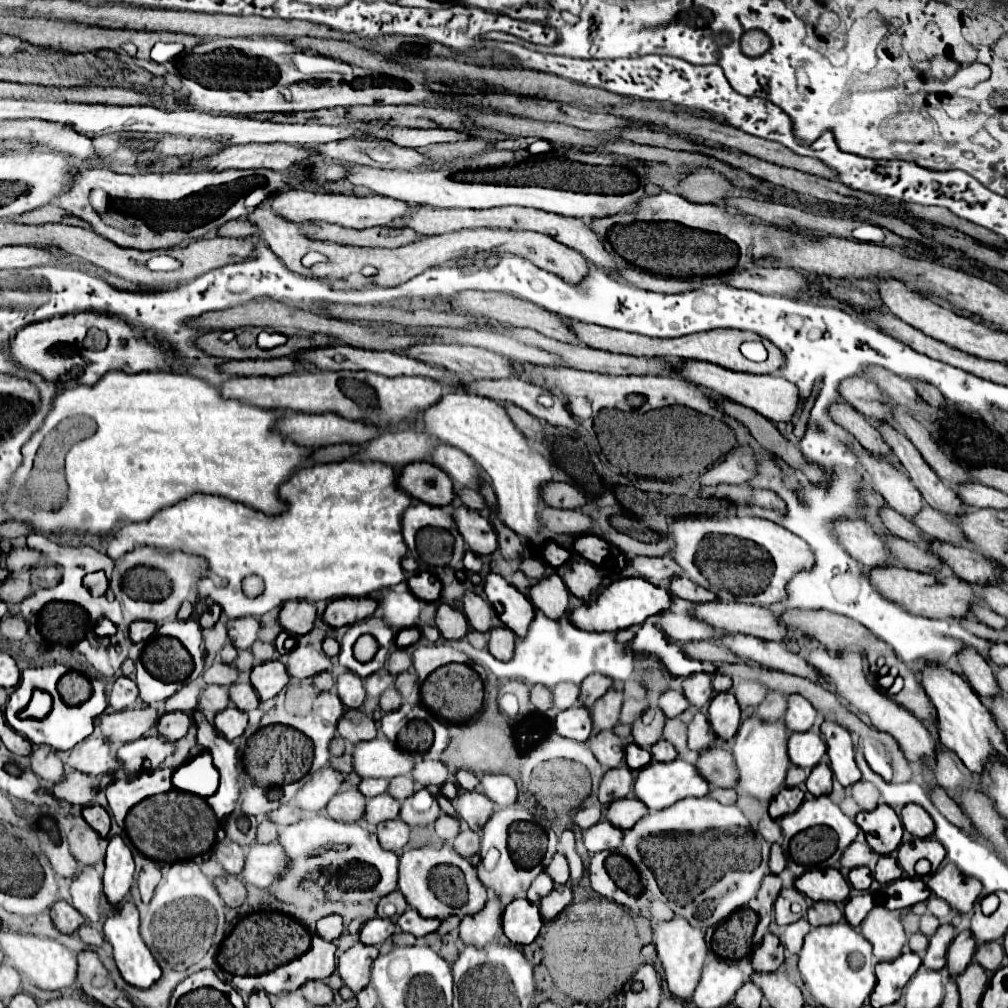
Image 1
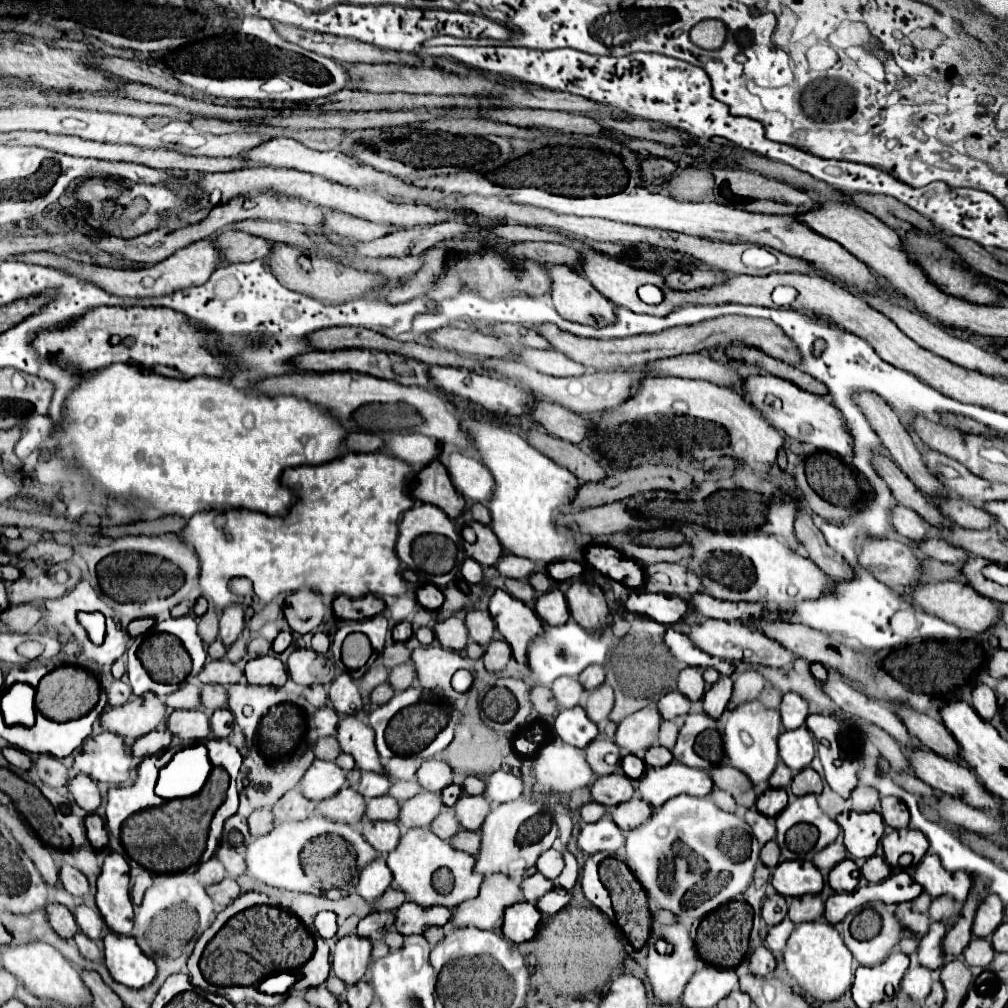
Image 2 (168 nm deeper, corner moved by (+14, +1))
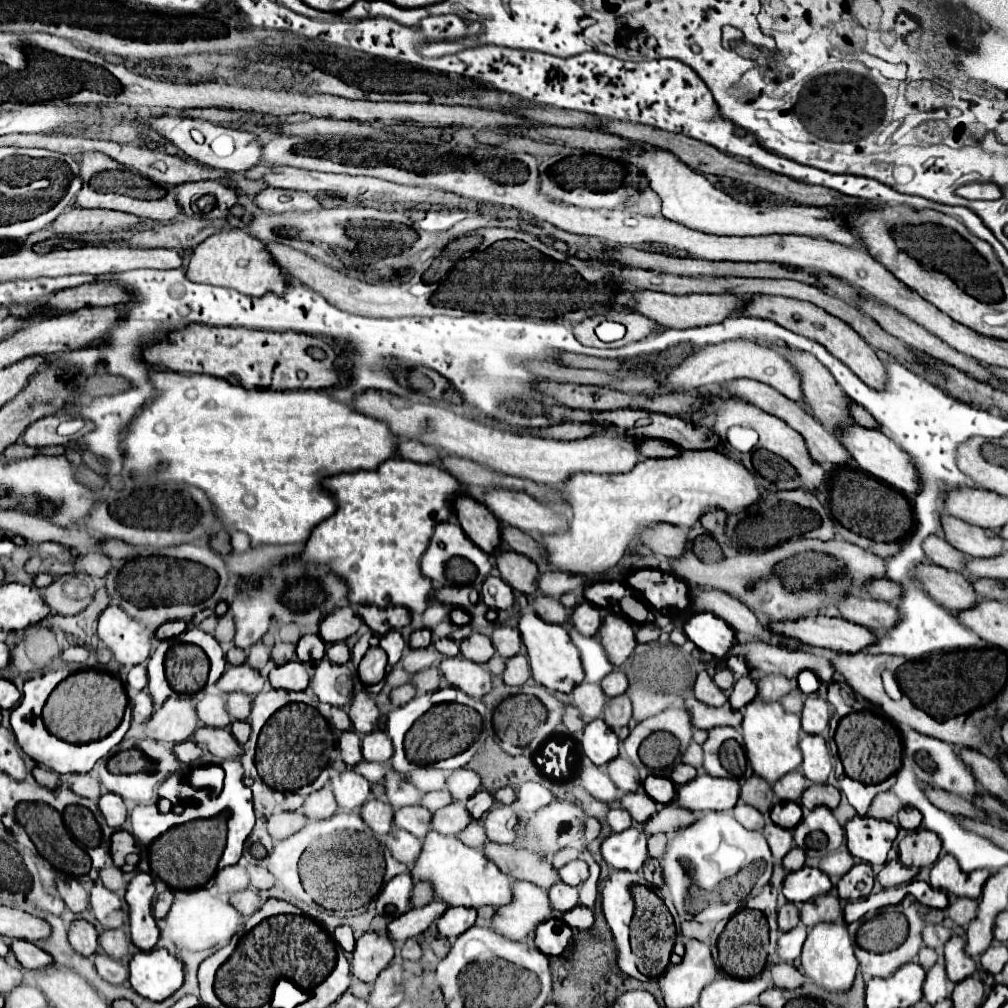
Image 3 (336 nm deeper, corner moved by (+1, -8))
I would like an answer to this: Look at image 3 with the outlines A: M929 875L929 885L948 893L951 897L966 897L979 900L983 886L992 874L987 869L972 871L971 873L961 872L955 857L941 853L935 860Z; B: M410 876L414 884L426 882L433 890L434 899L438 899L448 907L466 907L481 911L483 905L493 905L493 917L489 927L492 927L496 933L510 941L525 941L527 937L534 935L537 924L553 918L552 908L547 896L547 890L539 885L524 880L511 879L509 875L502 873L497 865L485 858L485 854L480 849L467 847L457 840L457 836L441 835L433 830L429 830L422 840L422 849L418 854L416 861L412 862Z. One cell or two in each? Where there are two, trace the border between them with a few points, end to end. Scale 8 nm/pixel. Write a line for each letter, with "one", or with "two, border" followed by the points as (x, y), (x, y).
A: one
B: two, border (511, 879), (509, 884), (511, 893), (509, 901), (493, 909)

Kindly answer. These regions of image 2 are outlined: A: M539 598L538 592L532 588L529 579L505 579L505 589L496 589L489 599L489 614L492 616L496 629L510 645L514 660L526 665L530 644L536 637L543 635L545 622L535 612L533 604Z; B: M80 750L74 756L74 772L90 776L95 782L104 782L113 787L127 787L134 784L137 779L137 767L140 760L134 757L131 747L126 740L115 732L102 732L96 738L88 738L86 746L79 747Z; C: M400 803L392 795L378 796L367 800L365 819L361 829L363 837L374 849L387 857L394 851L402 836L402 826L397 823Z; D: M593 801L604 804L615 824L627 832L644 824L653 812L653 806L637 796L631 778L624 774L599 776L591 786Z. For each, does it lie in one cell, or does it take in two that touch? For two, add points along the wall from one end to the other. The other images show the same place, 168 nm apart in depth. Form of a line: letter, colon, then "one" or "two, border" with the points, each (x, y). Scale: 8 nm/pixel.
A: two, border (505, 588), (516, 598), (531, 605)
B: one
C: two, border (365, 819), (381, 820), (396, 821)
D: two, border (636, 795), (622, 803), (608, 810)

